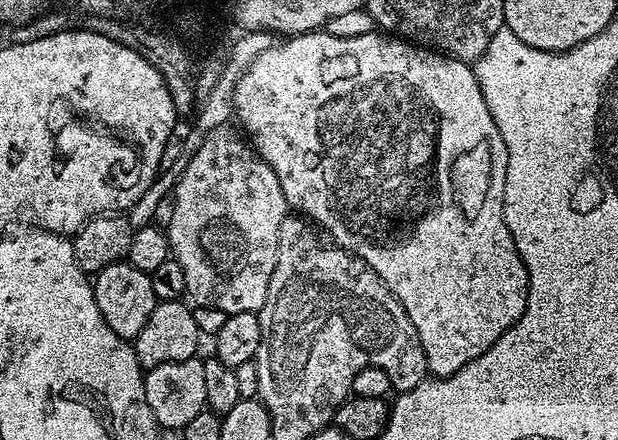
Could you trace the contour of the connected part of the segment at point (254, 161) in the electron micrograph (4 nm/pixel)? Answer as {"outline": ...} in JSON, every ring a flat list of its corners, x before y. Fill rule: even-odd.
{"outline":[[225,125,203,136,200,148,187,156,174,189,174,217,166,229,168,246,178,265,182,265,182,273,186,273,186,295,196,307,222,309,227,315,259,313,278,261,278,229,290,208,274,169,260,159,239,130,230,128]]}

